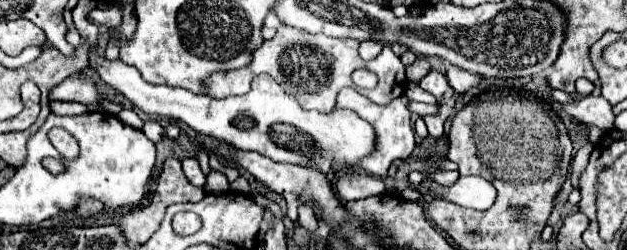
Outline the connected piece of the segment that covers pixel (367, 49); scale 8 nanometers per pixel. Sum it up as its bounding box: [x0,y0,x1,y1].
[361,40,383,60]

